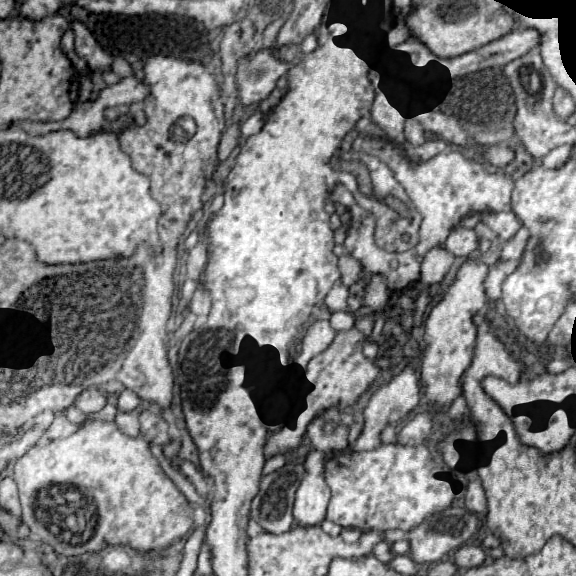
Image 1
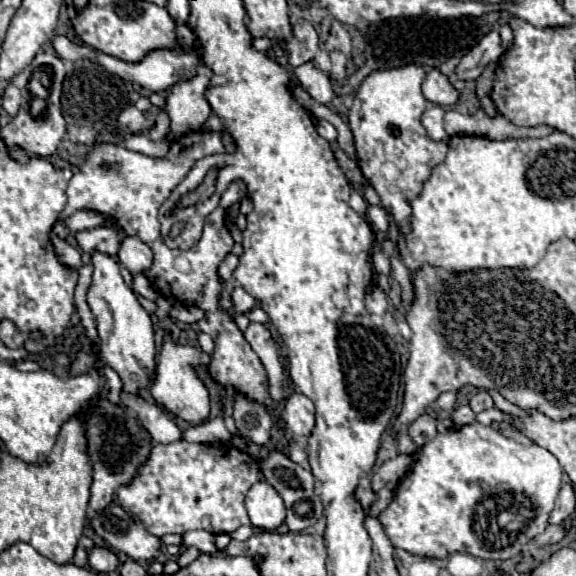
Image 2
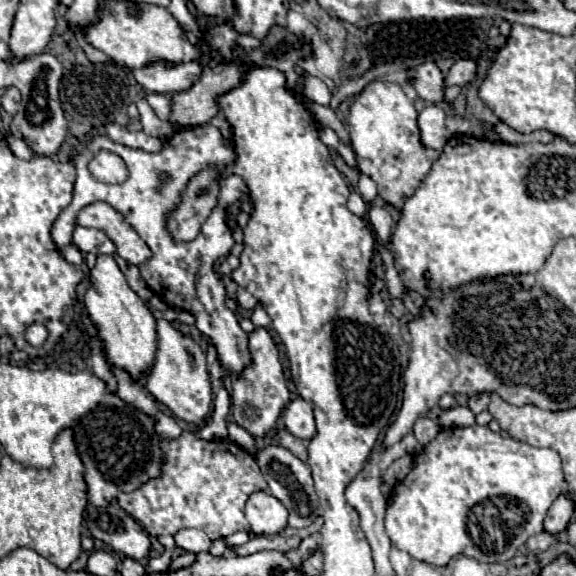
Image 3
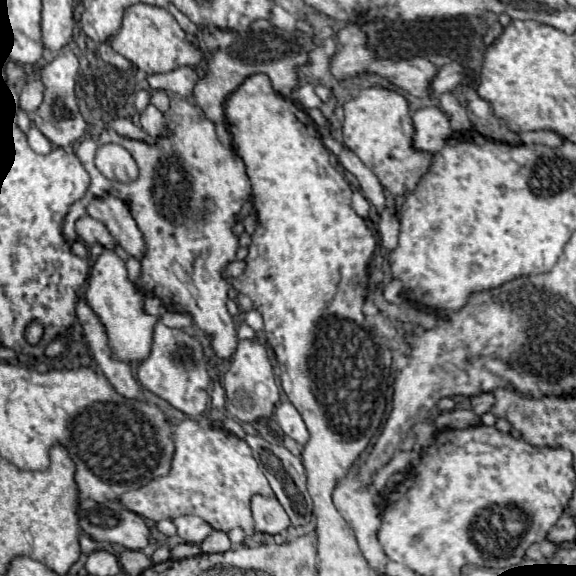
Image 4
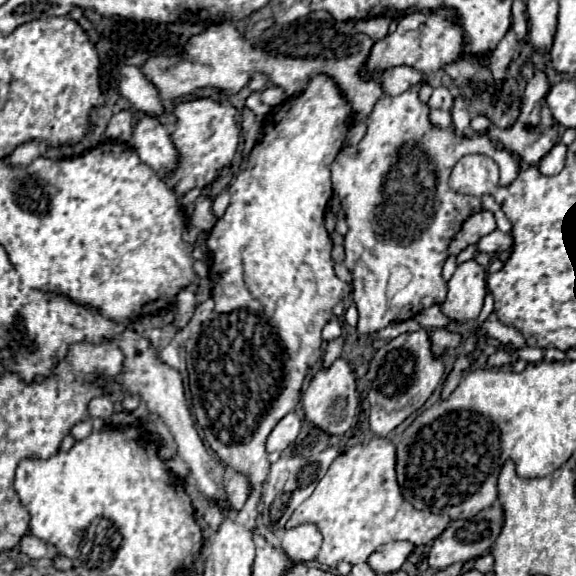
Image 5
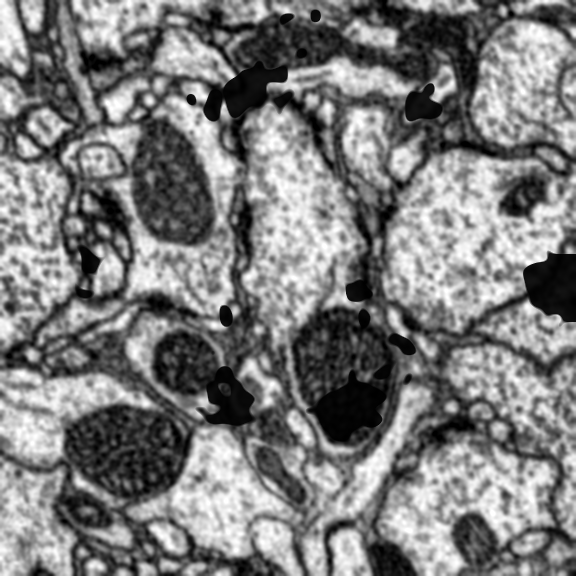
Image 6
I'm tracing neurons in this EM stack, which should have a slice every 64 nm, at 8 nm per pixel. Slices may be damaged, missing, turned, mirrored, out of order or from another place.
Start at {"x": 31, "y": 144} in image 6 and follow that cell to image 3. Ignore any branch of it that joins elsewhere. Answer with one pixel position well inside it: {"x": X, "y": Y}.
{"x": 18, "y": 146}

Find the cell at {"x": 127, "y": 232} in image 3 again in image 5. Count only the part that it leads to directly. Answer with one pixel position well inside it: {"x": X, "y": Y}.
{"x": 482, "y": 222}

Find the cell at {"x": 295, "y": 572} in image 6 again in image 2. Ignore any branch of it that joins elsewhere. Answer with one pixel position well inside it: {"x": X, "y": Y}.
{"x": 266, "y": 511}

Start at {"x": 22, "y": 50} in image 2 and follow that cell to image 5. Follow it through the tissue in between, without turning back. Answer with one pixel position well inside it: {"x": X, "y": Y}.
{"x": 541, "y": 8}

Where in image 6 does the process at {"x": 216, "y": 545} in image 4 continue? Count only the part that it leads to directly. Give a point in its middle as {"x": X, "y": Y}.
{"x": 200, "y": 566}

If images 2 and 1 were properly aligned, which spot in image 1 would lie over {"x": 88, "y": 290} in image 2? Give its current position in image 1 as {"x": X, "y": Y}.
{"x": 487, "y": 290}

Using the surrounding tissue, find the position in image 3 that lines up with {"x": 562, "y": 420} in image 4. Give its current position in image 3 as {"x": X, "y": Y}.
{"x": 552, "y": 423}

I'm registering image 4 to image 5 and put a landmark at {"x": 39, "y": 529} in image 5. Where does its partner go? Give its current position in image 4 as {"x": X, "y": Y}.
{"x": 553, "y": 520}

